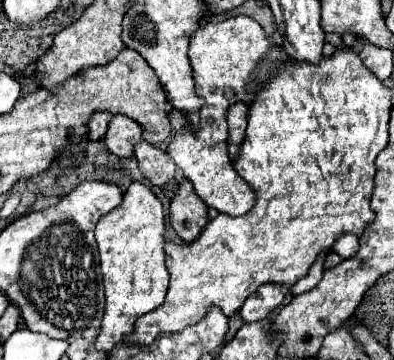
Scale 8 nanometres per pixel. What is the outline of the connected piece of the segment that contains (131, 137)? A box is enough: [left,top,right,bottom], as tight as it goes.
[104,114,142,158]

